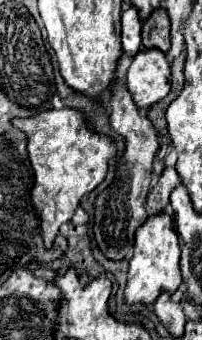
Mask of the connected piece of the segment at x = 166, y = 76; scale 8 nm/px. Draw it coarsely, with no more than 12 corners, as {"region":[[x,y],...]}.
{"region":[[140,50],[126,78],[138,108],[170,92],[170,66],[158,50]]}

